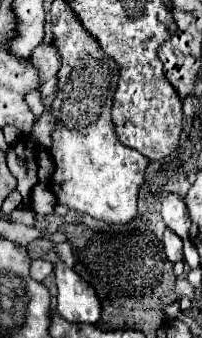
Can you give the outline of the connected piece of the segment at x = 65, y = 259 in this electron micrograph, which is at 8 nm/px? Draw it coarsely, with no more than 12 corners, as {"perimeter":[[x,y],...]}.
{"perimeter":[[55,243],[61,263],[73,267],[73,251],[67,243]]}

